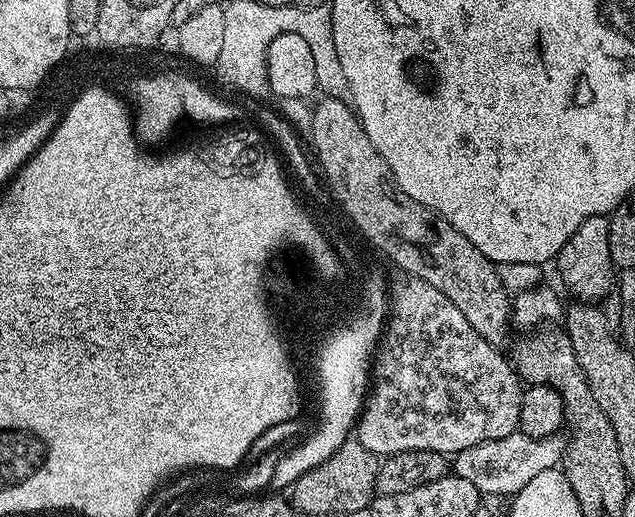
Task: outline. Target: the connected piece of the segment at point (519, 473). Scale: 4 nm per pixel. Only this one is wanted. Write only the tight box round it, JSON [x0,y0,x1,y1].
[451,432,566,496]

